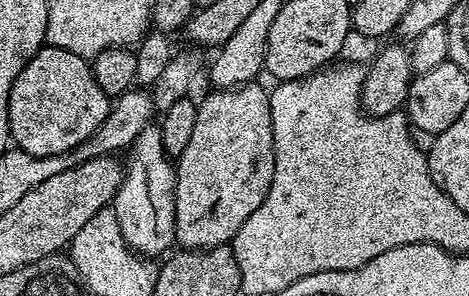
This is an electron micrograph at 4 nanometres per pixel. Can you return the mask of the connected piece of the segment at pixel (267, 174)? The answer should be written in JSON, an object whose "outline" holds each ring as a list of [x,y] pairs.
{"outline":[[[253,81],[243,87],[225,87],[209,90],[204,100],[199,100],[194,121],[194,133],[186,149],[175,160],[176,200],[174,221],[175,242],[190,251],[206,251],[209,247],[231,244],[232,238],[242,229],[246,217],[262,205],[274,177],[274,125],[270,121],[269,92]]]}

